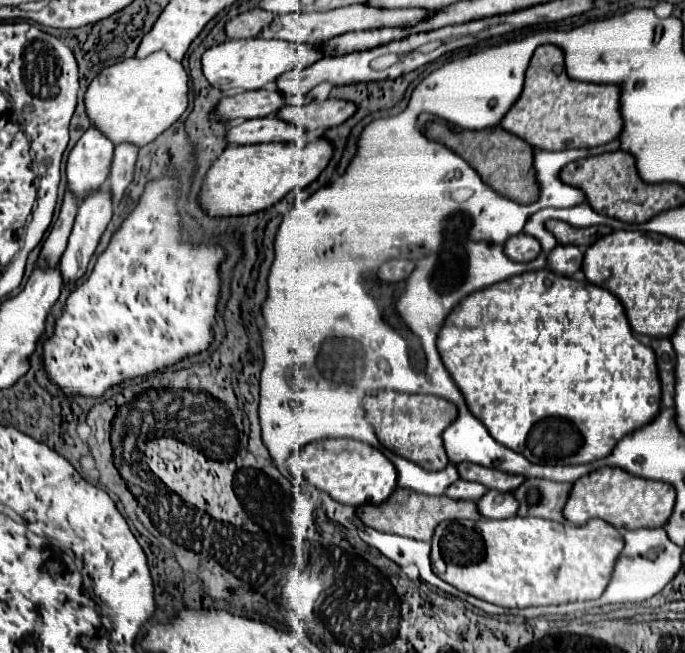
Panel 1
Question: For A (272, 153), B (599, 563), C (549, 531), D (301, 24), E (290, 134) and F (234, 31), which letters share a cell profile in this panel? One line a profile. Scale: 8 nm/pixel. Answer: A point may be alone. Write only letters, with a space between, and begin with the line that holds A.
A
B C
D
E
F

